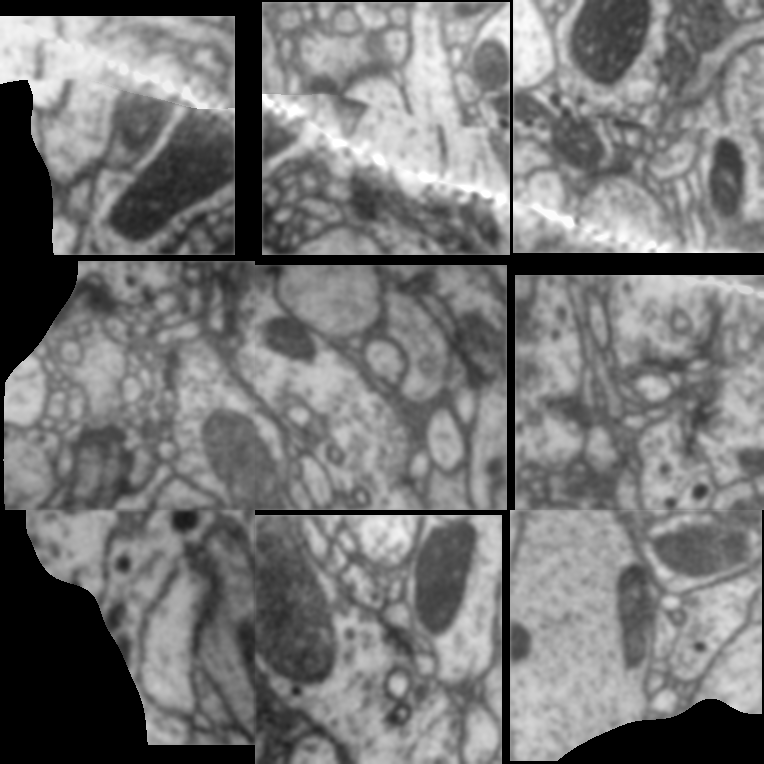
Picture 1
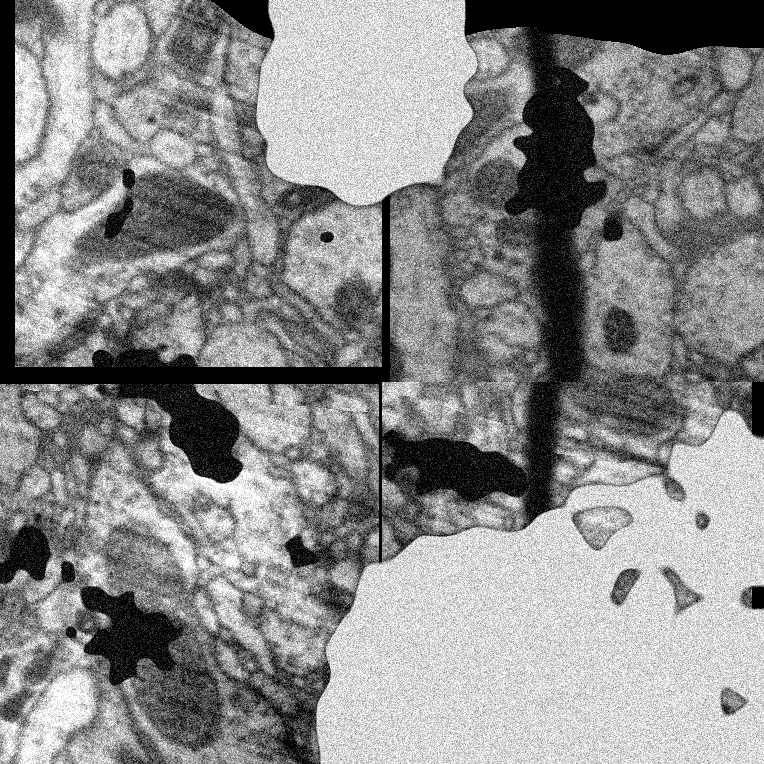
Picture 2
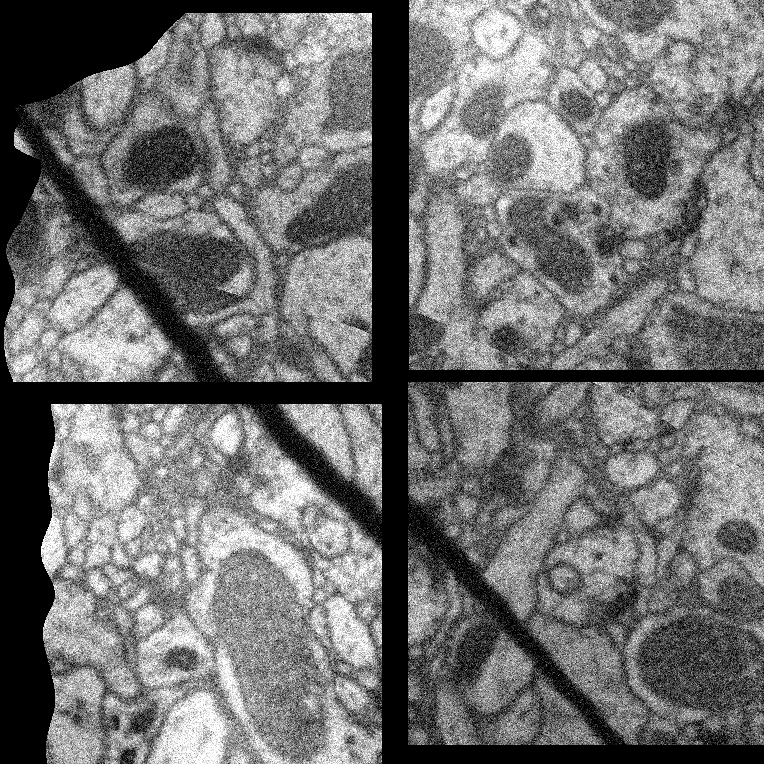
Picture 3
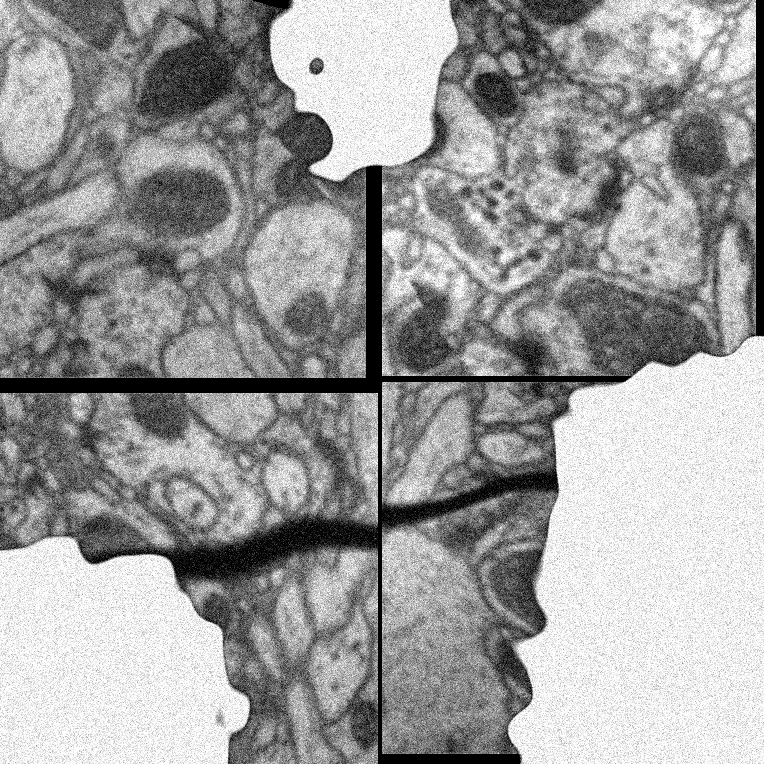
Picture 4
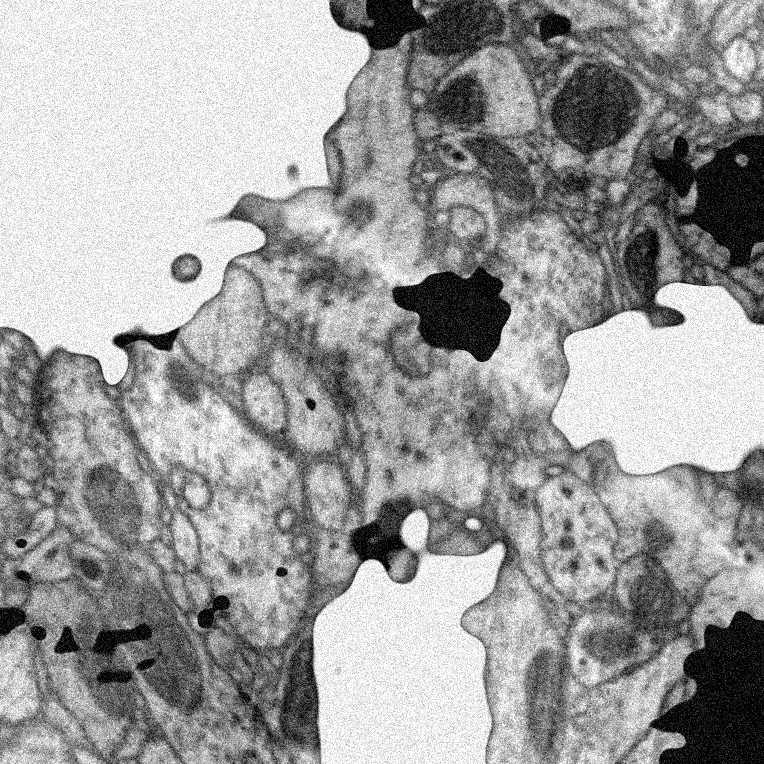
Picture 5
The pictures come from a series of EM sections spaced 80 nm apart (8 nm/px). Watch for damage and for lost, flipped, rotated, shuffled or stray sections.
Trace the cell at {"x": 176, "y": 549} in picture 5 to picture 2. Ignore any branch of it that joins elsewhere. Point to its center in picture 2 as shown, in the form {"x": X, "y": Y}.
{"x": 228, "y": 601}

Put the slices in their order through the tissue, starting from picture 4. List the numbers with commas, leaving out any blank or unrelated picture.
4, 3, 2, 1, 5

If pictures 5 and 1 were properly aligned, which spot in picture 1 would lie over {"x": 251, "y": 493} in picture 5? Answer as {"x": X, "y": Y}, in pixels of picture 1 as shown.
{"x": 370, "y": 424}

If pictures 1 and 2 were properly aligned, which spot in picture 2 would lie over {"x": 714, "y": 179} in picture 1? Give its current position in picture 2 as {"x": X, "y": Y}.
{"x": 601, "y": 346}

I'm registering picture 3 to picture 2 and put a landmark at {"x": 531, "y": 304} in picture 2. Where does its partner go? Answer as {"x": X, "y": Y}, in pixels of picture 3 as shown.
{"x": 545, "y": 279}

